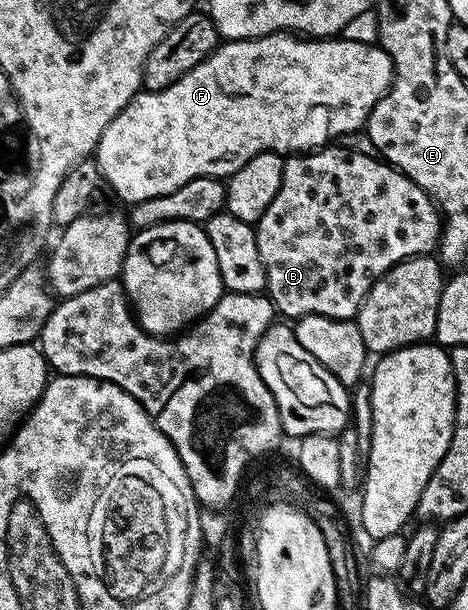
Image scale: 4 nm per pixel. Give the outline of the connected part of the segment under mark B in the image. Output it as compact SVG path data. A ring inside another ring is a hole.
M327 144L287 157L282 163L280 192L276 192L256 224L254 235L266 269L265 293L274 303L275 311L286 320L309 314L357 319L358 309L372 284L384 272L406 258L433 255L442 237L444 219L438 207L407 174L401 174L373 153L361 154L338 145L342 144Z

